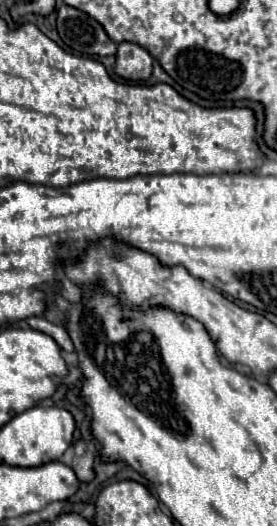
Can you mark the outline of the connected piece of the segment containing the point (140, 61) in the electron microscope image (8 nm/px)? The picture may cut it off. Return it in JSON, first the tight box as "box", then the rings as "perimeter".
{"box":[115,43,153,81],"perimeter":[[[119,43],[115,73],[125,81],[147,81],[153,73],[153,57],[135,43]]]}

